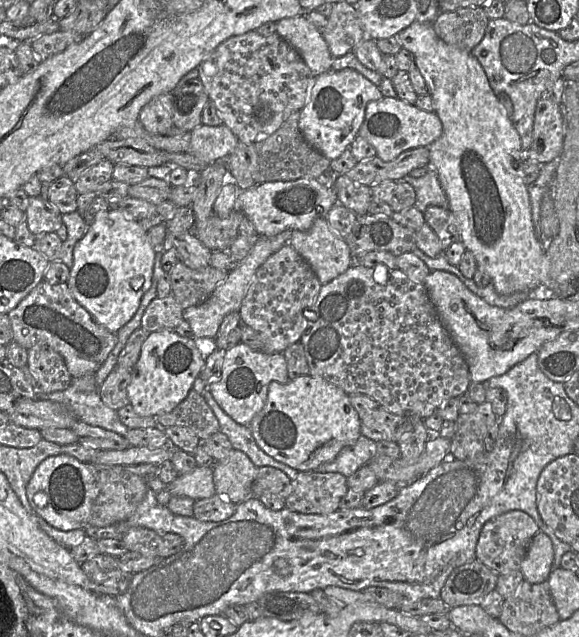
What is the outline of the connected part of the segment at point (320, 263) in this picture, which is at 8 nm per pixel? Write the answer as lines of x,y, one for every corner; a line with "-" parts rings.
325,217
317,218
307,231
293,230
288,244
310,265
322,285
332,281
353,265
350,247
331,229

